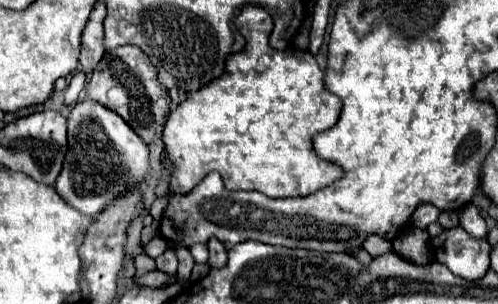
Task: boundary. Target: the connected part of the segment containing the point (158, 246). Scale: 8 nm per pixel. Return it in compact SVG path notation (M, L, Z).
M155 237L155 239L149 241L149 245L145 247L145 253L147 253L149 257L157 257L157 255L161 255L165 249L167 249L167 243L165 243L161 237Z

